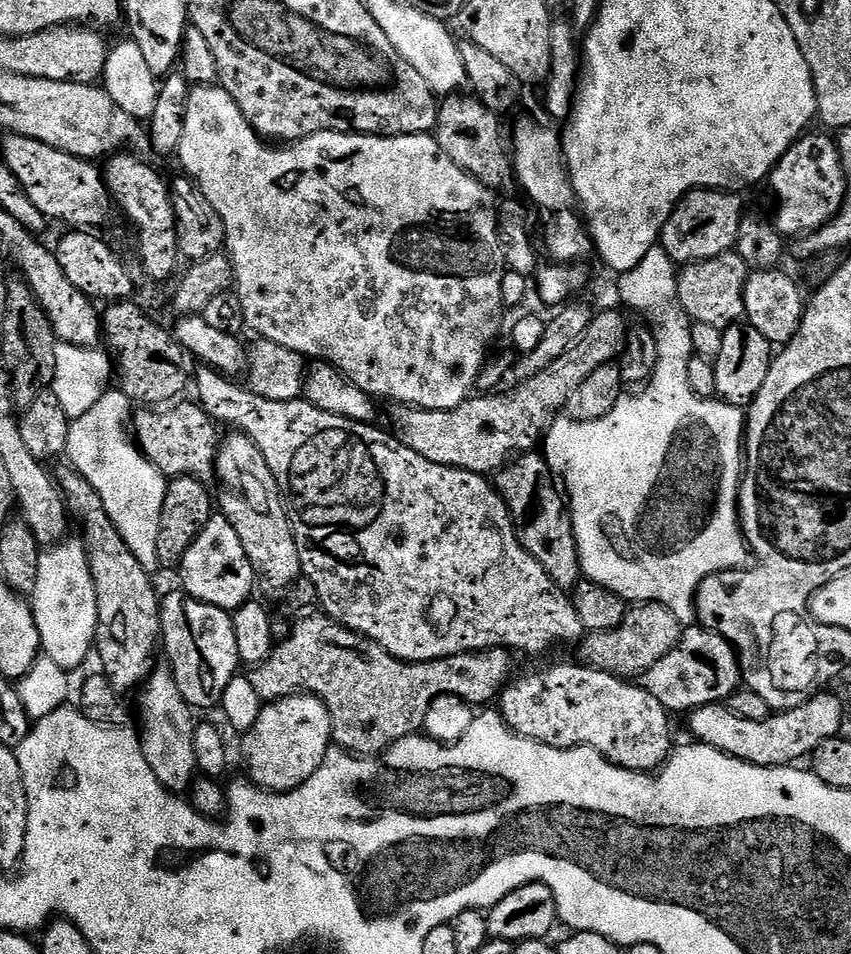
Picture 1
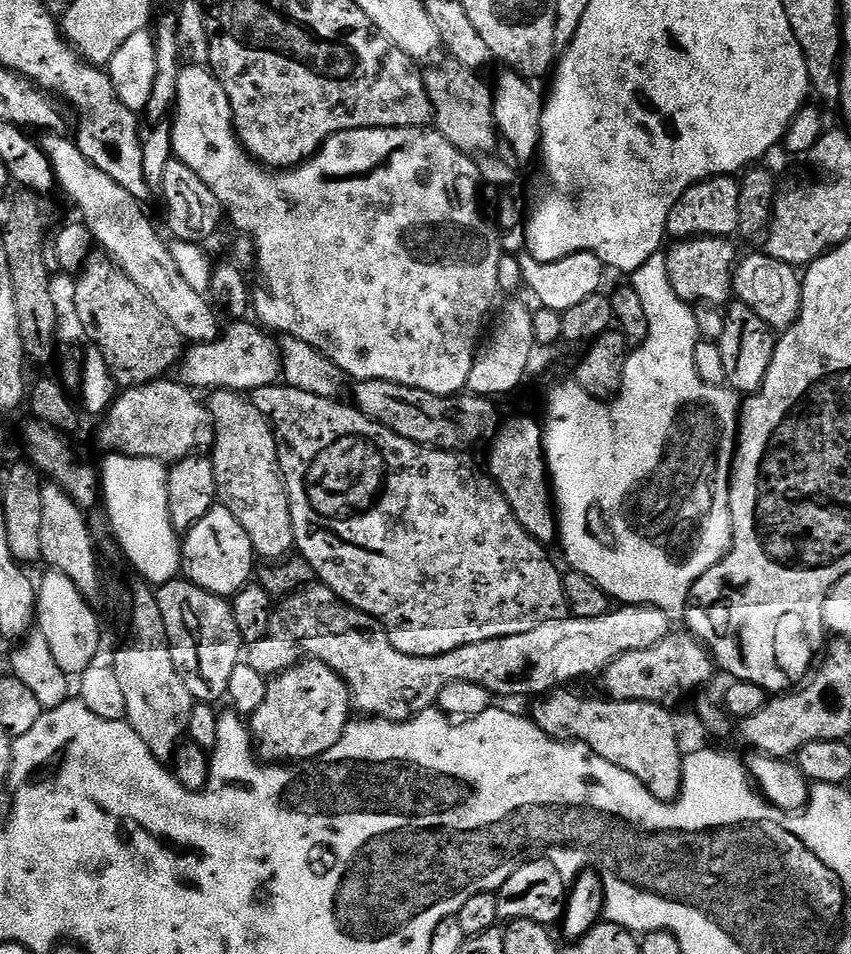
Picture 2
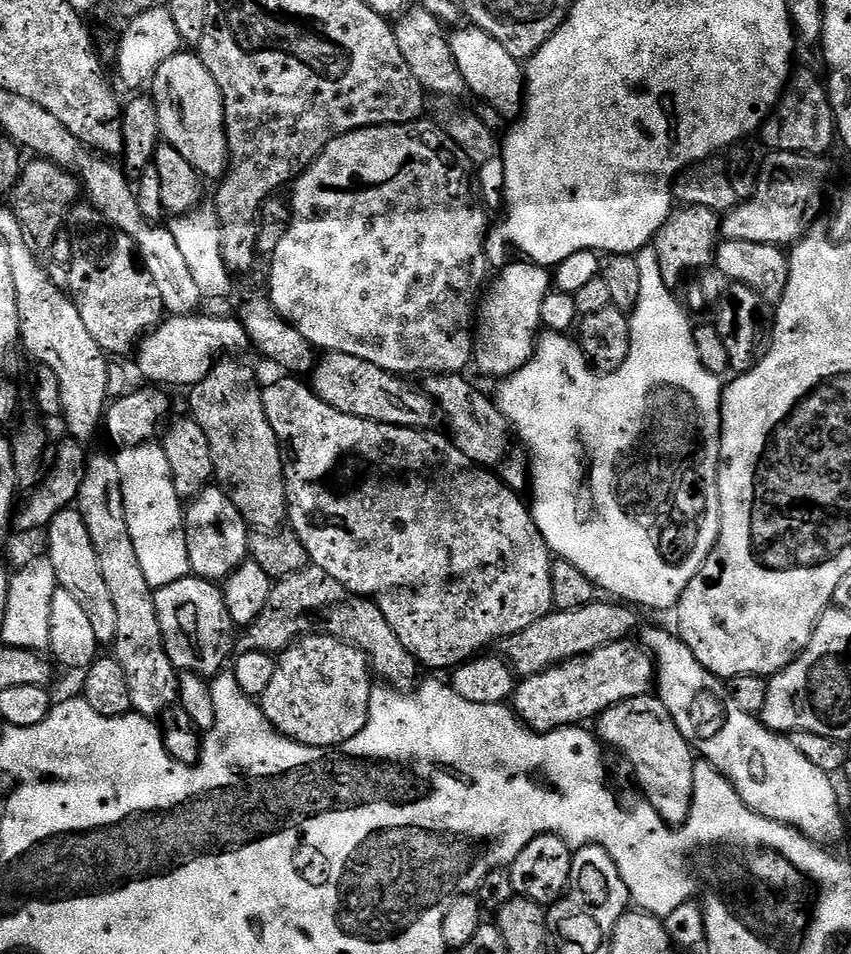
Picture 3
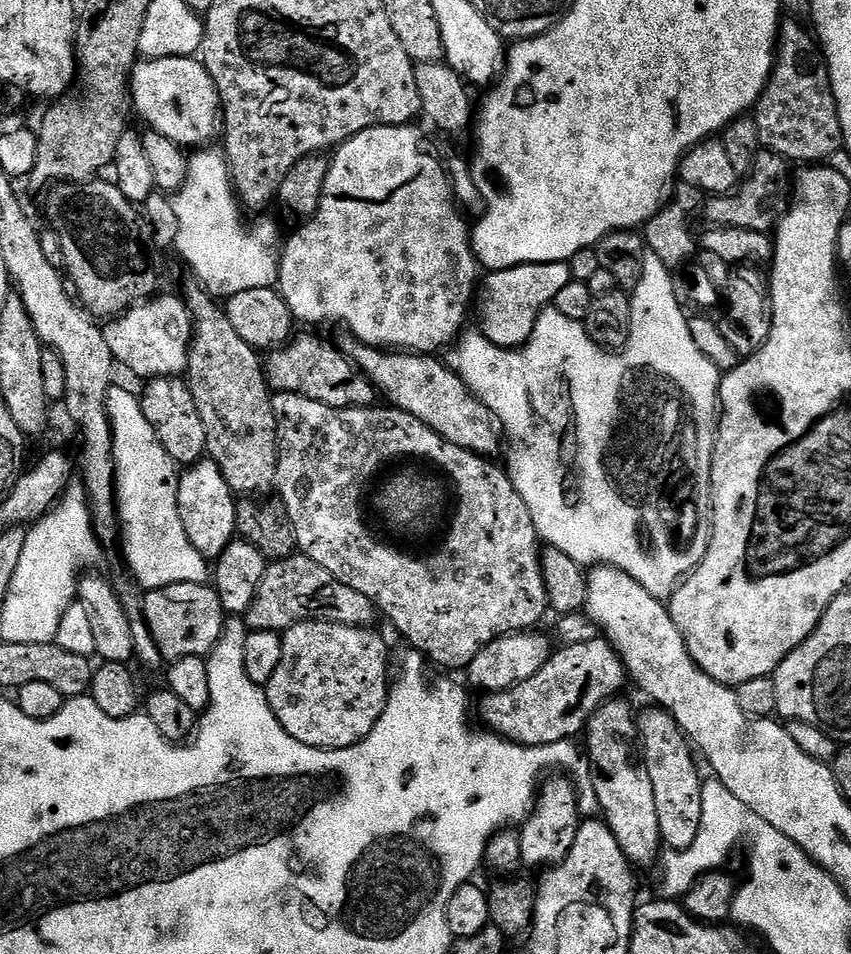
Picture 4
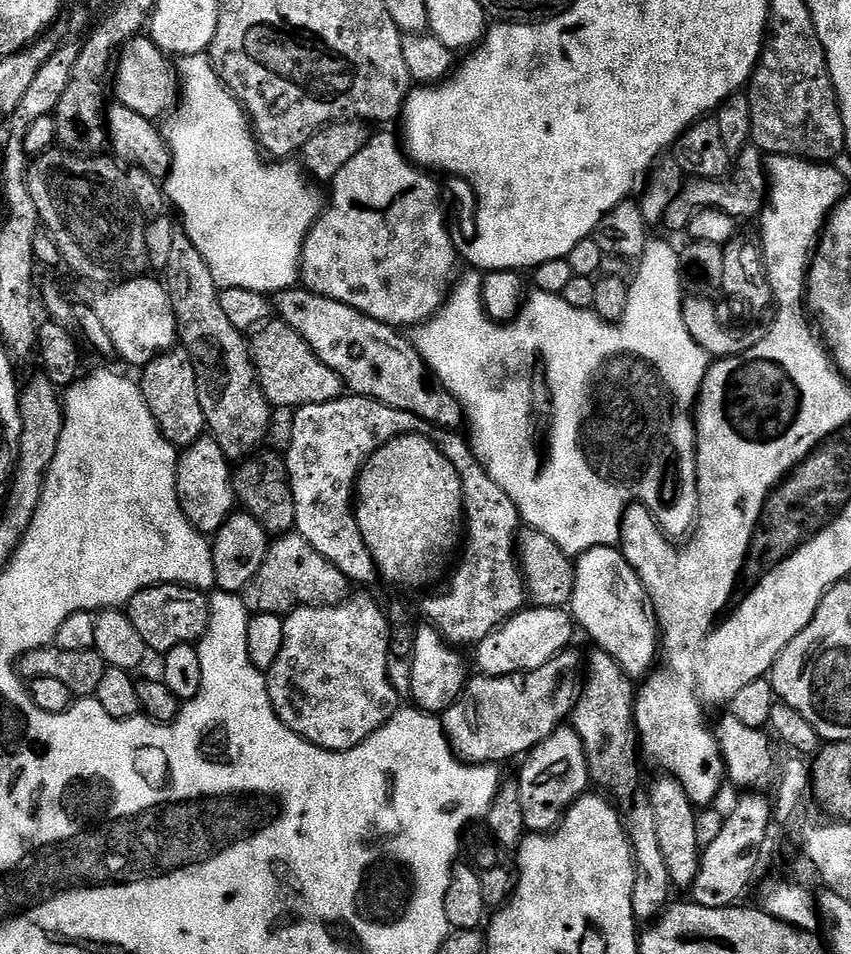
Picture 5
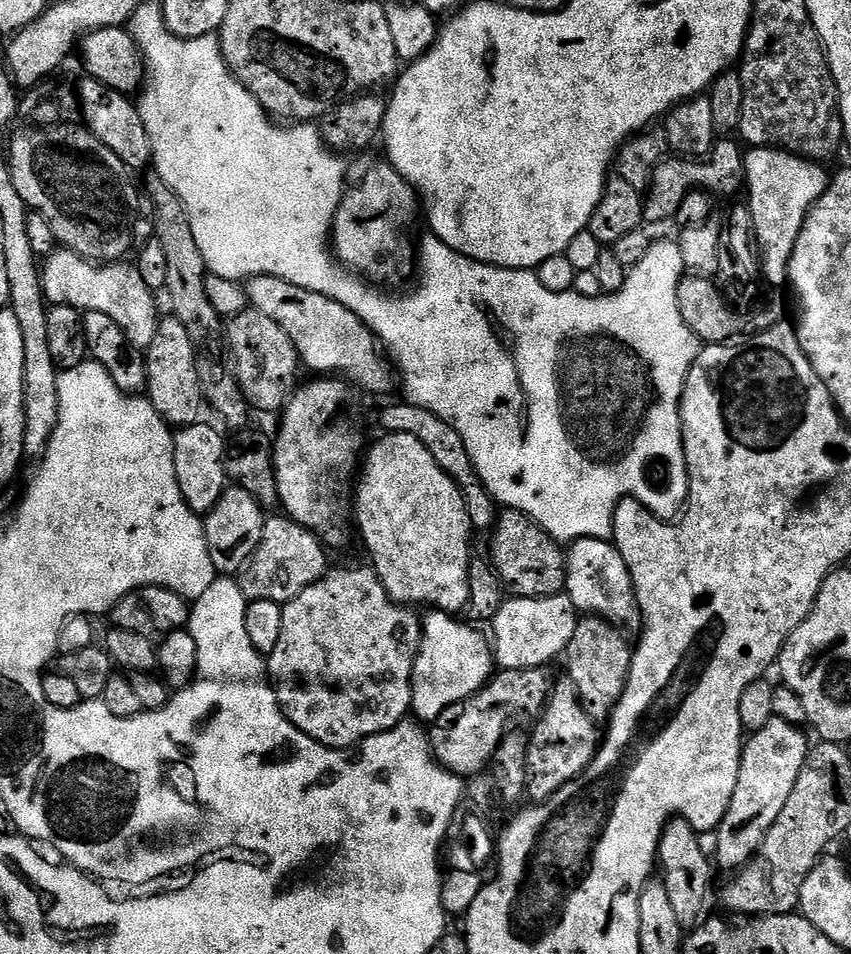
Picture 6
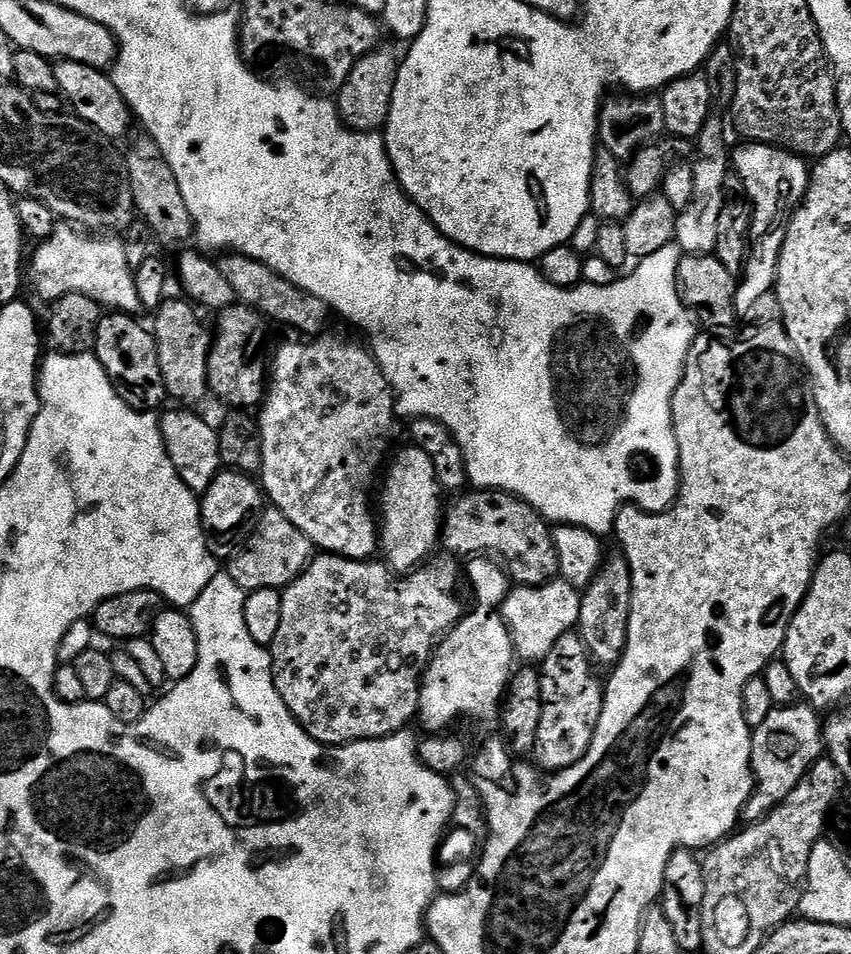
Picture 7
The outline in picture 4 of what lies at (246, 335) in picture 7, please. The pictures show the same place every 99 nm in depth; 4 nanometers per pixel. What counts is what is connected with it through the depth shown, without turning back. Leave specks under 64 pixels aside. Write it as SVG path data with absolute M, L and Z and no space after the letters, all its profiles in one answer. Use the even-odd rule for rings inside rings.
M298 336L267 353L264 374L273 393L298 394L315 404L341 410L370 408L377 403L376 387L333 341L331 344L320 336Z

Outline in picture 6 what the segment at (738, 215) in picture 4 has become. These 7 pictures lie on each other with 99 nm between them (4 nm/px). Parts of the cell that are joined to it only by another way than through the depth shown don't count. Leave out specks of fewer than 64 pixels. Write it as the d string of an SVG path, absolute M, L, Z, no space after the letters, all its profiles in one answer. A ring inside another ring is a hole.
M720 138L717 139L715 148L707 158L666 158L655 168L651 186L645 195L644 222L658 224L666 220L671 221L678 214L678 206L682 206L684 199L697 190L709 194L721 192L724 196L734 195L746 184L745 155L745 149L735 139Z

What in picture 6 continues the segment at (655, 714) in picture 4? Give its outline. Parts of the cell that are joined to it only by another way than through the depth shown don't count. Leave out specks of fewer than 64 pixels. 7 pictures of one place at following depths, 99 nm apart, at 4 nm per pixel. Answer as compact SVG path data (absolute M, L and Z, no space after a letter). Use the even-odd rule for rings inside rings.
M673 818L664 827L660 836L660 850L658 853L658 870L666 886L667 895L675 916L681 928L691 930L701 923L705 915L704 907L708 904L708 895L712 892L713 861L704 853L700 845L701 833L690 826L690 822L683 818ZM709 860L709 861L708 861ZM701 915L701 916L700 916Z

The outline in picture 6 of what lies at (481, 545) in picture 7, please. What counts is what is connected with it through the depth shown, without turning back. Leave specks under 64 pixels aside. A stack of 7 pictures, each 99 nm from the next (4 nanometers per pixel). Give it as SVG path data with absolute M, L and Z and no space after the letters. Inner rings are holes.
M504 508L491 529L491 567L501 581L517 596L542 598L558 596L564 592L566 582L566 552L546 530L542 530L526 514L513 508ZM561 548L561 549L560 549ZM509 584L509 585L508 585Z

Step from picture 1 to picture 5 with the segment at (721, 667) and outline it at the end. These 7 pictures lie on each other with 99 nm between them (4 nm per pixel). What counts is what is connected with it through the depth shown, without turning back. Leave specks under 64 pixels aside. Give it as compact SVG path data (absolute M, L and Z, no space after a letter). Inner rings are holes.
M573 650L559 652L546 666L538 670L515 672L509 676L486 676L476 674L469 679L460 696L443 713L444 732L448 735L448 745L465 764L503 765L503 760L523 758L543 740L550 738L571 717L576 699L582 687L582 656Z

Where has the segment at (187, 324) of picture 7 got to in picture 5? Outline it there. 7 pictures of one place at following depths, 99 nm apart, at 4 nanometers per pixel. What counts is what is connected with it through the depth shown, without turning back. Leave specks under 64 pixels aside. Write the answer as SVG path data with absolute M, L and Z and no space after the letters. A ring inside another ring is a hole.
M183 350L161 352L149 364L143 365L144 377L138 383L146 406L150 406L150 414L158 422L160 432L172 443L173 448L183 450L189 448L200 437L205 435L206 425L202 406L198 402L198 382L194 374L194 362Z

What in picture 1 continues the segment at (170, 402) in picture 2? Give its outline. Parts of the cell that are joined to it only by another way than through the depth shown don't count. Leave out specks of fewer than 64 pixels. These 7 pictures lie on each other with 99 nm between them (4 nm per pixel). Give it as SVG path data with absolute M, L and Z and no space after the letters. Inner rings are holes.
M181 401L168 409L140 408L132 418L141 452L166 478L196 477L204 483L215 479L215 464L221 435L219 425L197 403Z

